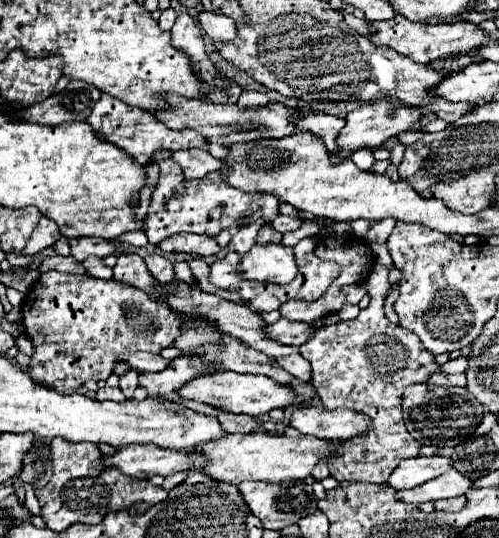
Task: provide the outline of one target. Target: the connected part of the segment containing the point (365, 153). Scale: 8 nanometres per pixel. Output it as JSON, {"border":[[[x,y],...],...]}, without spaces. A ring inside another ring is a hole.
{"border":[[[369,148],[357,150],[350,160],[352,160],[360,170],[370,170],[372,164],[374,164],[373,151]]]}

